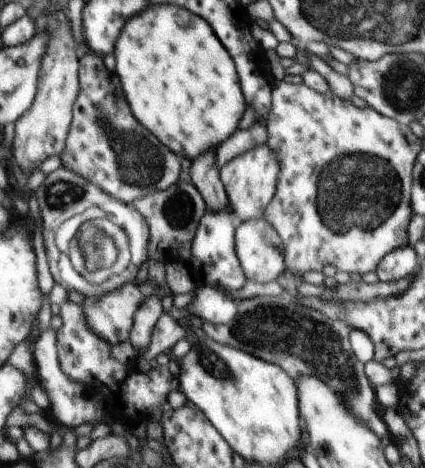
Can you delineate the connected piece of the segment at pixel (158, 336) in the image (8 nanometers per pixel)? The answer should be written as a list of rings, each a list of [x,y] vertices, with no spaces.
[[[161,314],[161,317],[159,317],[155,324],[151,343],[149,343],[149,347],[147,347],[147,351],[145,351],[143,357],[151,361],[161,353],[167,354],[169,349],[171,349],[179,339],[186,339],[185,337],[187,337],[188,333],[189,331],[181,327],[178,320],[174,319],[171,315]]]

